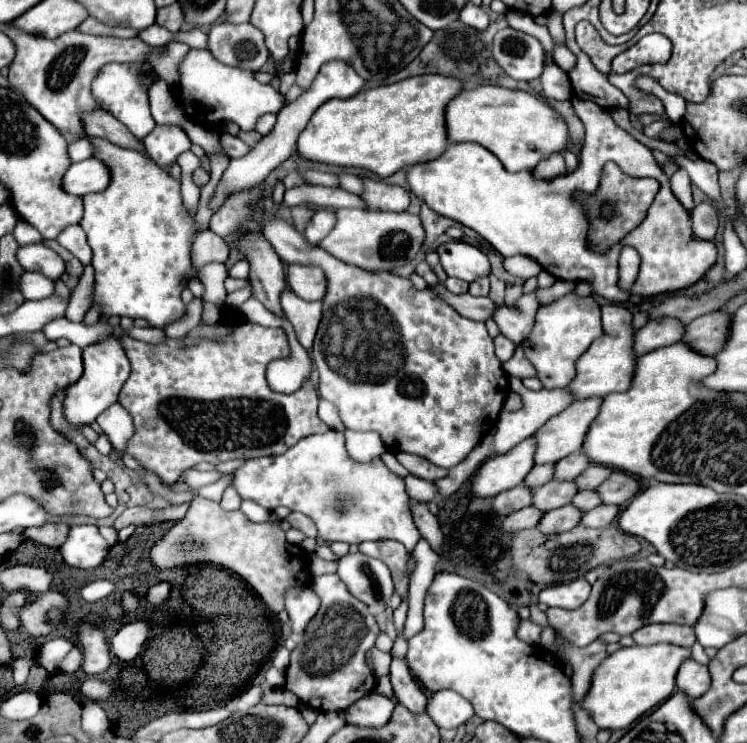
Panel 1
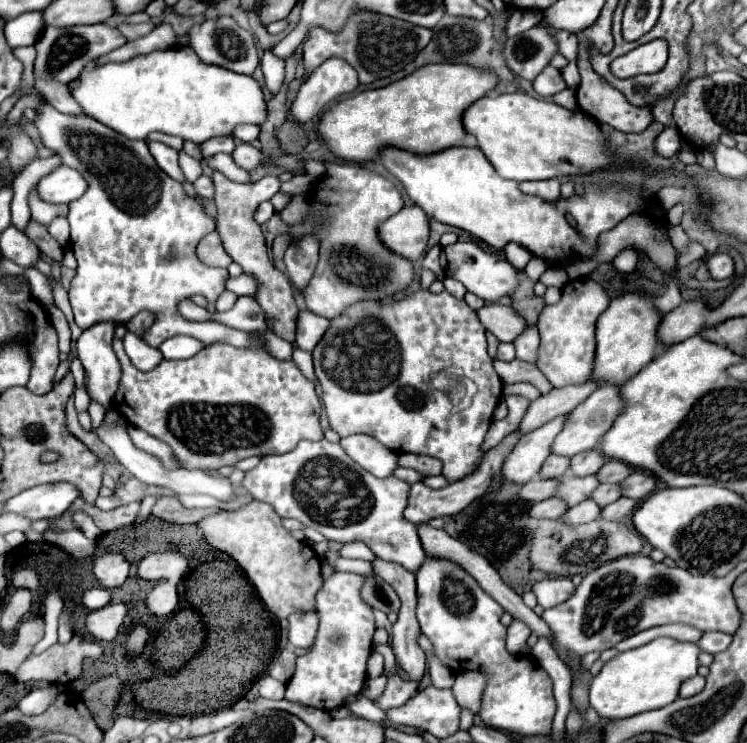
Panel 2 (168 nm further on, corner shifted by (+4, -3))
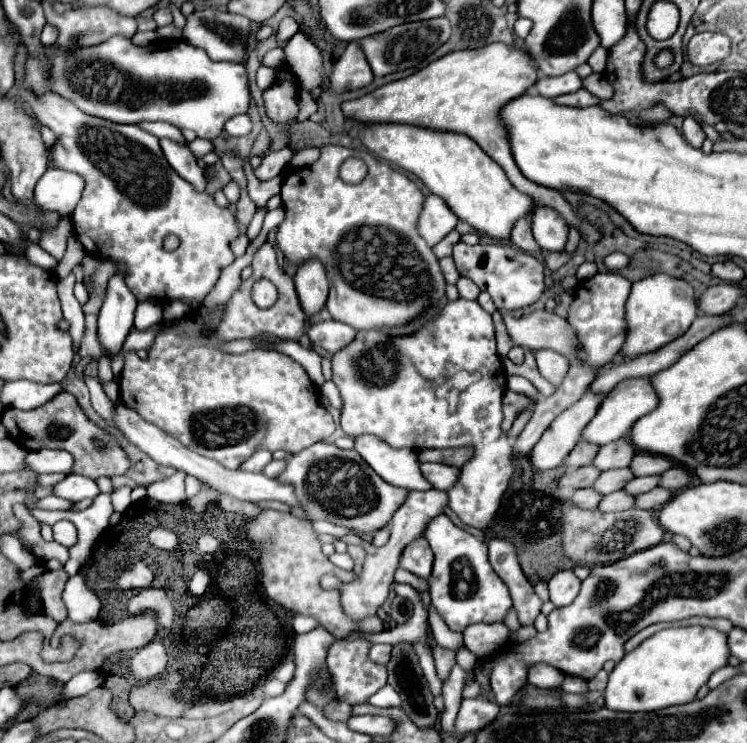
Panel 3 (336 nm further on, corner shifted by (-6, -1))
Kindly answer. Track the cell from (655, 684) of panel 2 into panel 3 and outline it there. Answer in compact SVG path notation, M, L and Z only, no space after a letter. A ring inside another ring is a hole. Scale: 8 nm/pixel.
M687 626L659 630L633 652L625 654L613 668L605 688L605 706L617 712L651 712L675 704L687 704L695 700L697 690L707 684L715 670L729 664L729 658L727 634L715 628Z

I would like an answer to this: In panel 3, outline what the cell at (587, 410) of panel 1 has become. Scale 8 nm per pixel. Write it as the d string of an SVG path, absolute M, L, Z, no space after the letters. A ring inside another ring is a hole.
M627 378L627 380L619 382L619 386L615 386L607 394L607 398L603 400L597 416L583 430L583 438L581 440L593 442L593 444L599 444L599 446L615 442L615 440L623 438L623 436L627 436L627 432L633 428L633 424L641 416L645 416L651 410L655 410L657 404L659 404L659 396L657 396L657 392L655 392L655 388L653 388L649 378L631 378L631 380Z

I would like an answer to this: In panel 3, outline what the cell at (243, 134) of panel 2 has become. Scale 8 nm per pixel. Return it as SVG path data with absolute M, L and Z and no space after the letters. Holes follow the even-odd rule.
M239 114L225 122L225 132L229 136L245 136L251 132L251 120L247 114Z

